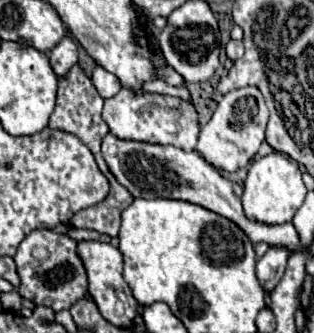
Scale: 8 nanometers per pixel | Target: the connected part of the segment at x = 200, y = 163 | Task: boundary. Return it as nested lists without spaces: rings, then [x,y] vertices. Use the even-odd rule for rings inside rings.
[[[106,134],[102,140],[102,156],[116,176],[116,180],[134,196],[134,198],[176,198],[186,200],[198,206],[204,206],[232,222],[236,222],[252,242],[266,242],[270,246],[286,246],[290,252],[298,250],[298,234],[292,224],[268,226],[260,222],[252,222],[246,218],[242,210],[242,186],[220,176],[196,150],[184,152],[174,146],[146,144],[120,140],[112,134]]]

